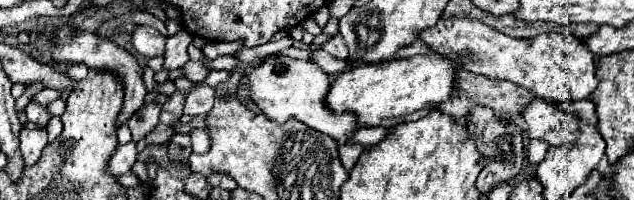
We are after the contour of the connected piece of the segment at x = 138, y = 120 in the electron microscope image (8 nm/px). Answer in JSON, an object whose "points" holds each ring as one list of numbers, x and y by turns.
{"points":[[151,103,147,107,141,107,131,119,129,119,129,129,133,133,133,141,143,139,147,133,151,133,159,121,159,111,161,107,157,103]]}

